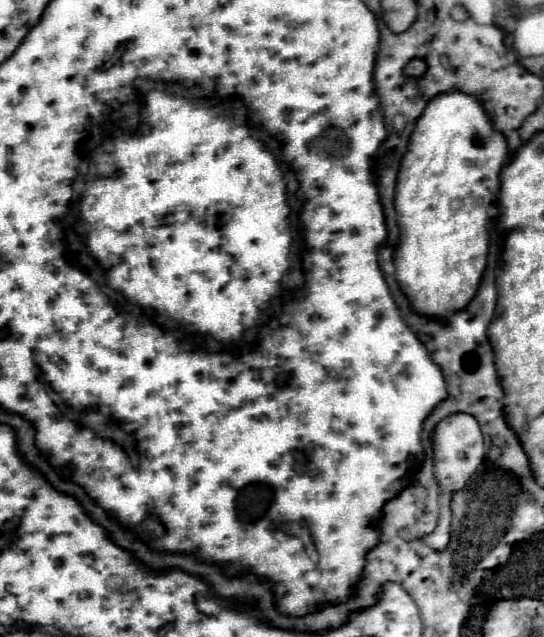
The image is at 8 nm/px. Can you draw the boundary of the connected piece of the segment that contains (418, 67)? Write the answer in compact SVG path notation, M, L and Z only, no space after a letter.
M416 57L416 59L412 59L404 68L404 74L409 77L422 77L422 73L426 73L426 69L428 69L428 65L426 65L426 61L422 59L422 57Z

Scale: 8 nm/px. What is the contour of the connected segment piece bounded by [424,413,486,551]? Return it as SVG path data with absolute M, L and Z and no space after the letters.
M452 413L450 417L444 417L438 423L438 429L434 429L432 433L432 451L434 451L434 479L440 489L440 521L436 531L424 537L424 543L440 551L450 541L450 519L452 519L450 501L456 491L466 487L470 475L478 469L478 465L482 463L482 457L486 455L478 421L468 413Z

